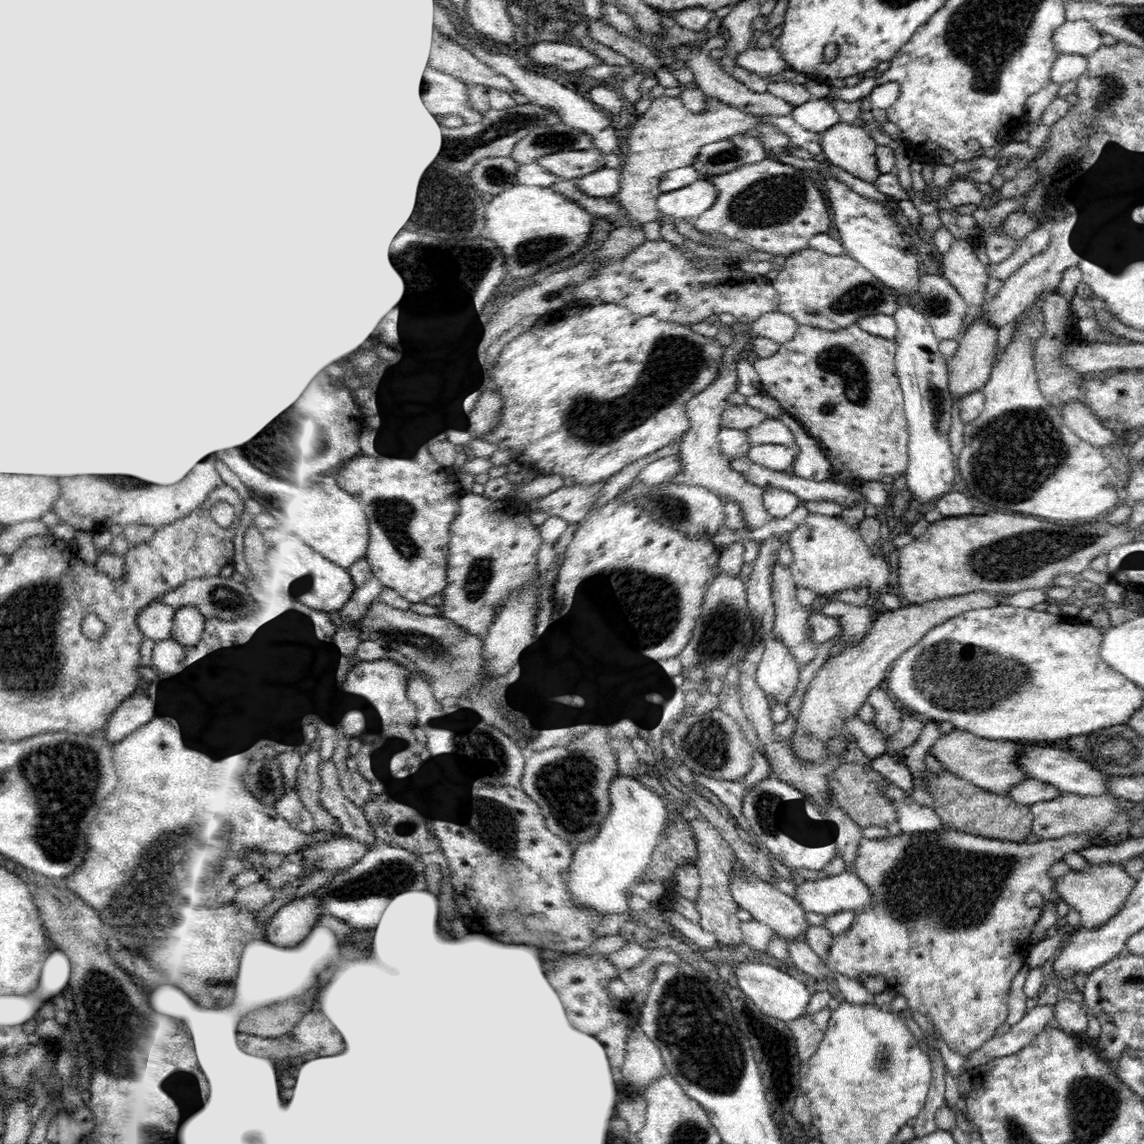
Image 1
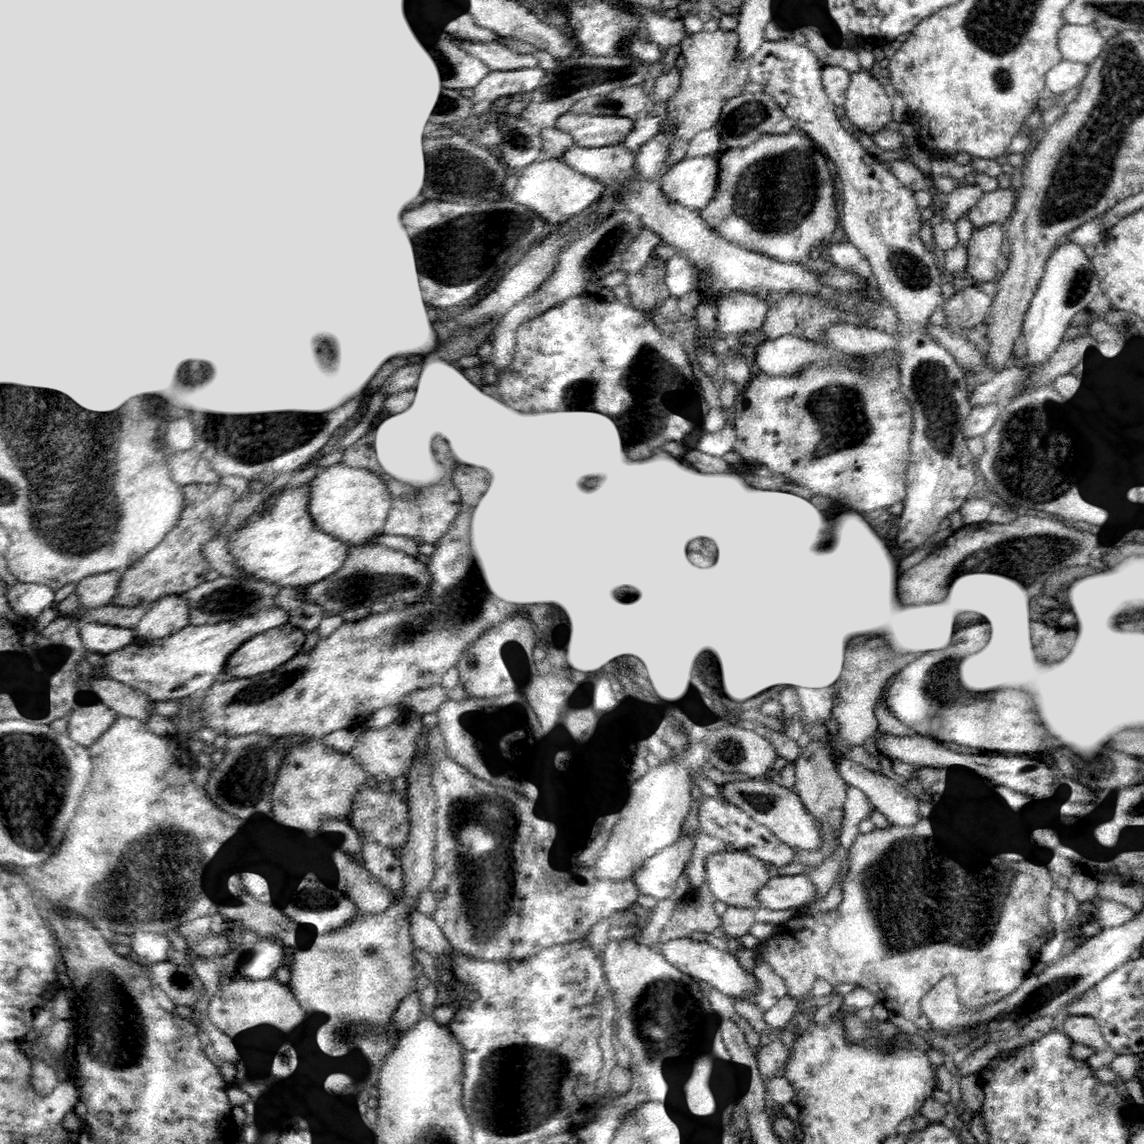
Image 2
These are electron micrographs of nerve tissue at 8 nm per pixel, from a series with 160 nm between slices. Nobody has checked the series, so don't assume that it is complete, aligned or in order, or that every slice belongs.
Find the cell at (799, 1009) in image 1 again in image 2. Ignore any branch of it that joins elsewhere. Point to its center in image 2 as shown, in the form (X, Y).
(702, 961)

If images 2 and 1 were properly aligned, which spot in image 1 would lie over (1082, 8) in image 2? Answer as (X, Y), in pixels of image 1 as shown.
(1067, 8)

